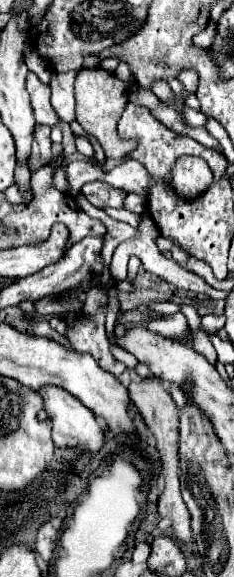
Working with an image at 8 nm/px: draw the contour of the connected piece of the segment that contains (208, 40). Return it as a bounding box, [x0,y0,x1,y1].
[193,20,217,48]

